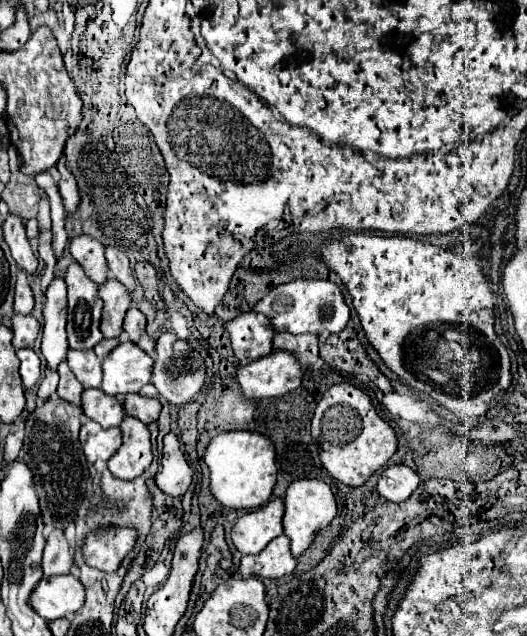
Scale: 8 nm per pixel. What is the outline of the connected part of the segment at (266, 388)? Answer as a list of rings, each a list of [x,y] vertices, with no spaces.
[[[271,352],[237,368],[245,398],[279,398],[301,386],[303,368],[291,352]]]

